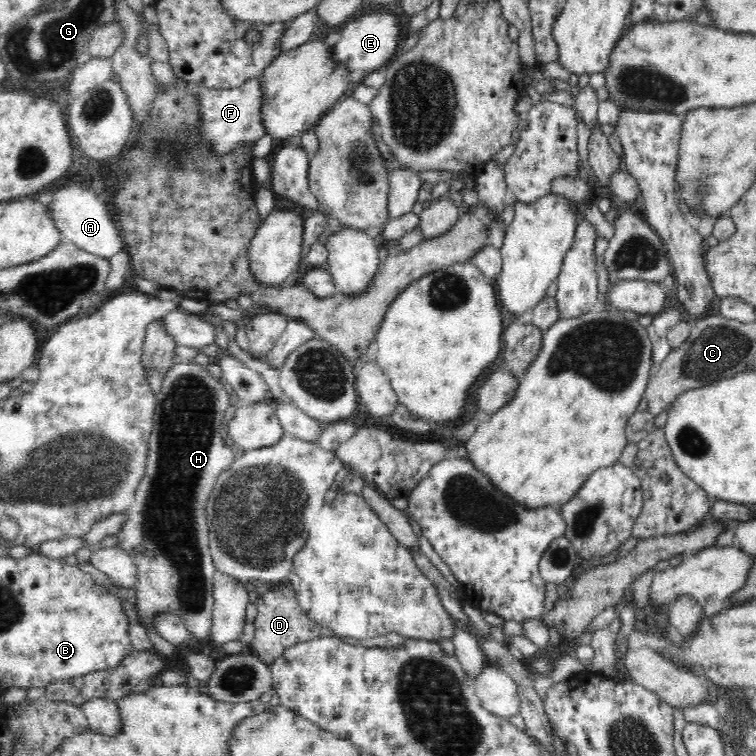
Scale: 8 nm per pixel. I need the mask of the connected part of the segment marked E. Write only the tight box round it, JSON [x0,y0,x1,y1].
[334,14,402,75]

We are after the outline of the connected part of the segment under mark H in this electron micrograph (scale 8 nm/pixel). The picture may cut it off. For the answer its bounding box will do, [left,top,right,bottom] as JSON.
[117,361,236,639]

